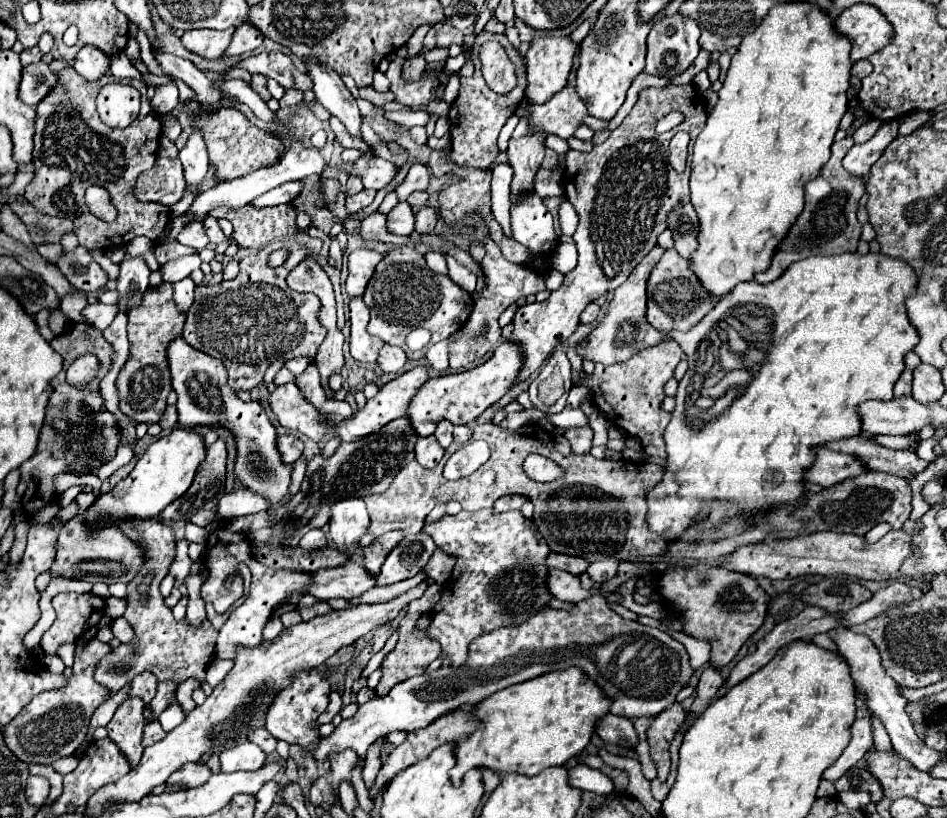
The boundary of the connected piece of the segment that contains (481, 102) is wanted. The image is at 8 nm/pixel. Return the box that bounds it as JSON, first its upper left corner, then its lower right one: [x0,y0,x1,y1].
[448,31,526,169]

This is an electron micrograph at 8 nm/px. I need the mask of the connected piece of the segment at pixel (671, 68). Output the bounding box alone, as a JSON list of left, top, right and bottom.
[644,13,700,79]

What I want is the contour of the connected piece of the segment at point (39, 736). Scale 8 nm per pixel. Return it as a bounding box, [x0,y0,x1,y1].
[2,639,112,765]

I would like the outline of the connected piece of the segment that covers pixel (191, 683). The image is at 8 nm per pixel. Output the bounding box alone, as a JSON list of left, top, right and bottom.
[176,679,200,713]

